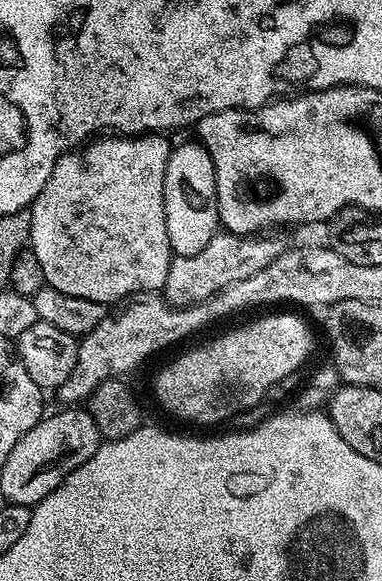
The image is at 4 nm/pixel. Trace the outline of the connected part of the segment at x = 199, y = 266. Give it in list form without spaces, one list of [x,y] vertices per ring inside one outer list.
[[[218,232],[203,249],[194,256],[175,257],[168,268],[168,280],[164,287],[164,297],[172,306],[191,306],[208,300],[216,292],[244,280],[247,276],[256,276],[260,268],[268,268],[272,260],[279,258],[287,250],[287,243],[278,238],[266,236],[243,236],[229,232]]]

